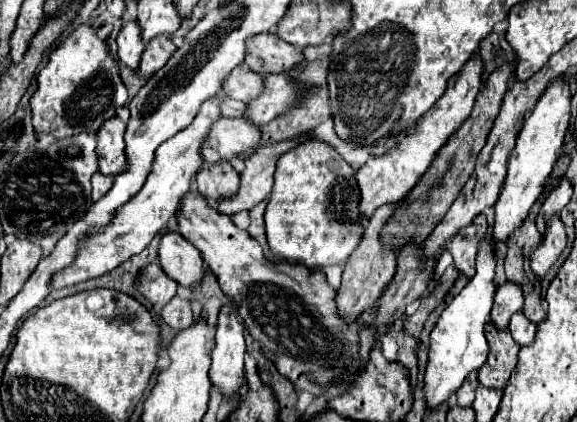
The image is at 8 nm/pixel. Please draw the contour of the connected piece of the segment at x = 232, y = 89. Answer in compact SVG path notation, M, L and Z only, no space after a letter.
M235 68L231 72L231 78L227 78L223 82L223 90L233 100L251 102L251 100L259 98L259 94L263 92L263 76L257 72L251 72L251 70Z

